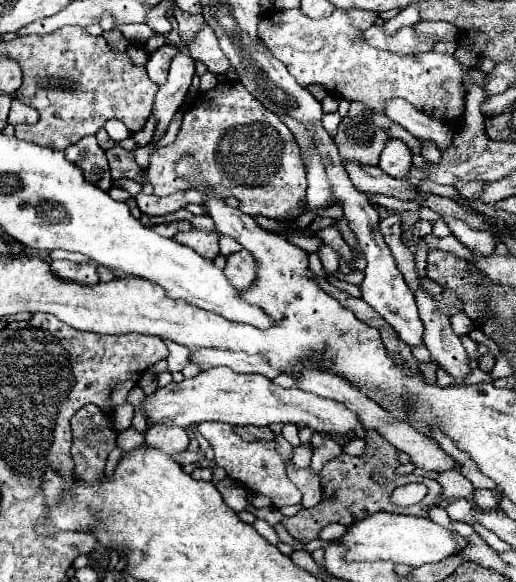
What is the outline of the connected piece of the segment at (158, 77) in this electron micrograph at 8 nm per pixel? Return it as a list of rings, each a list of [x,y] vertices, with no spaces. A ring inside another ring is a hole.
[[[166,43],[166,45],[162,45],[158,51],[154,51],[154,53],[150,55],[146,69],[148,69],[148,75],[150,75],[150,79],[152,79],[154,83],[158,83],[158,85],[164,85],[164,83],[166,83],[168,69],[170,69],[170,61],[172,61],[172,57],[174,57],[176,53],[178,53],[178,49],[170,47],[170,45]]]

